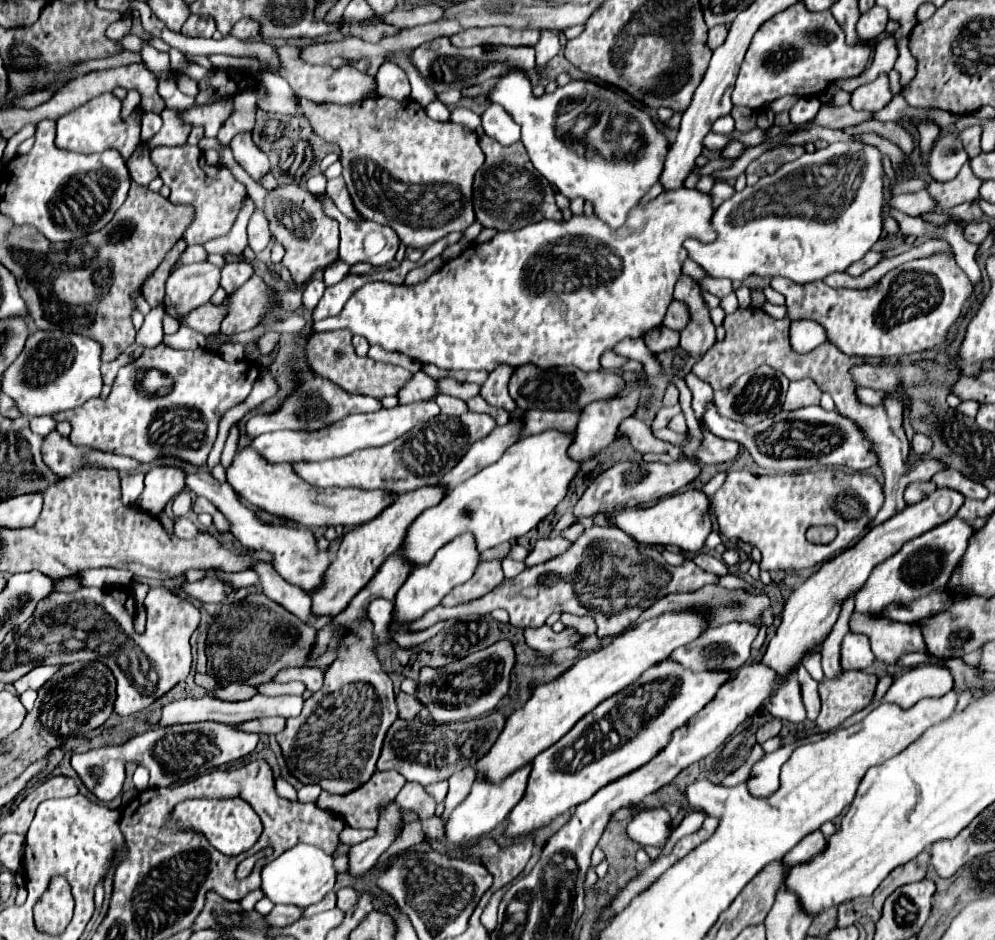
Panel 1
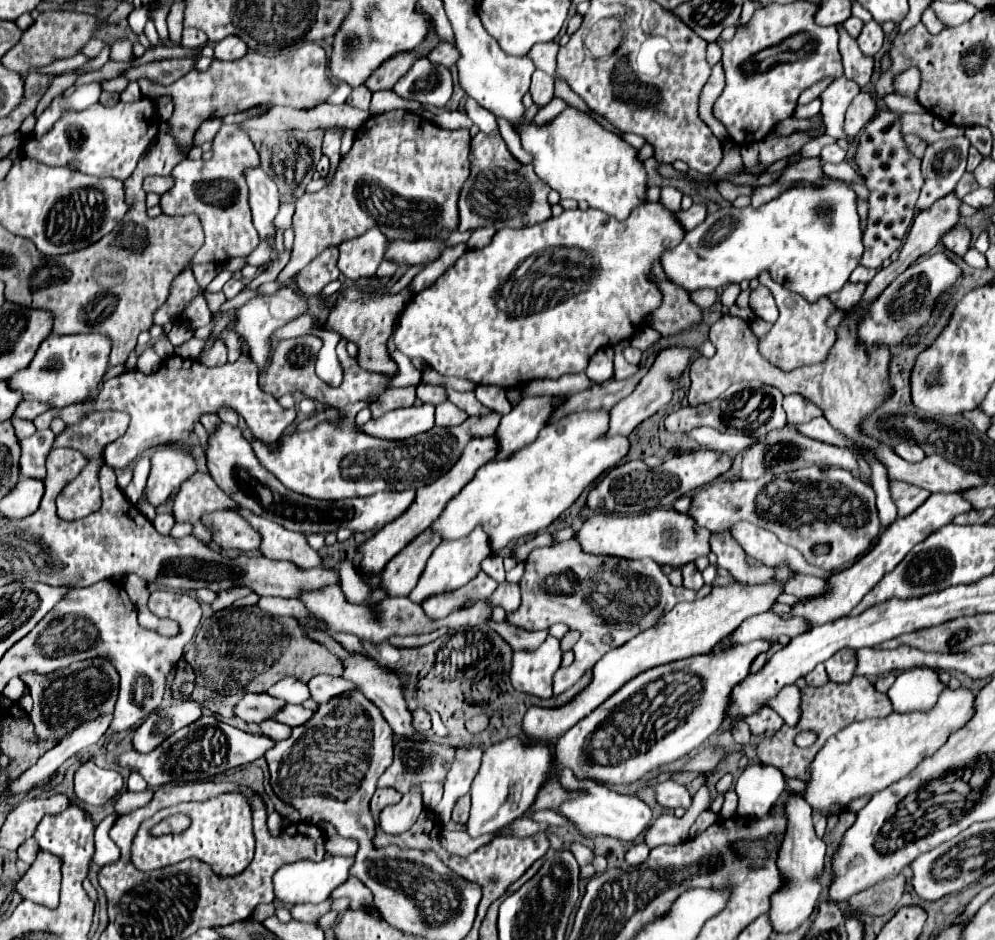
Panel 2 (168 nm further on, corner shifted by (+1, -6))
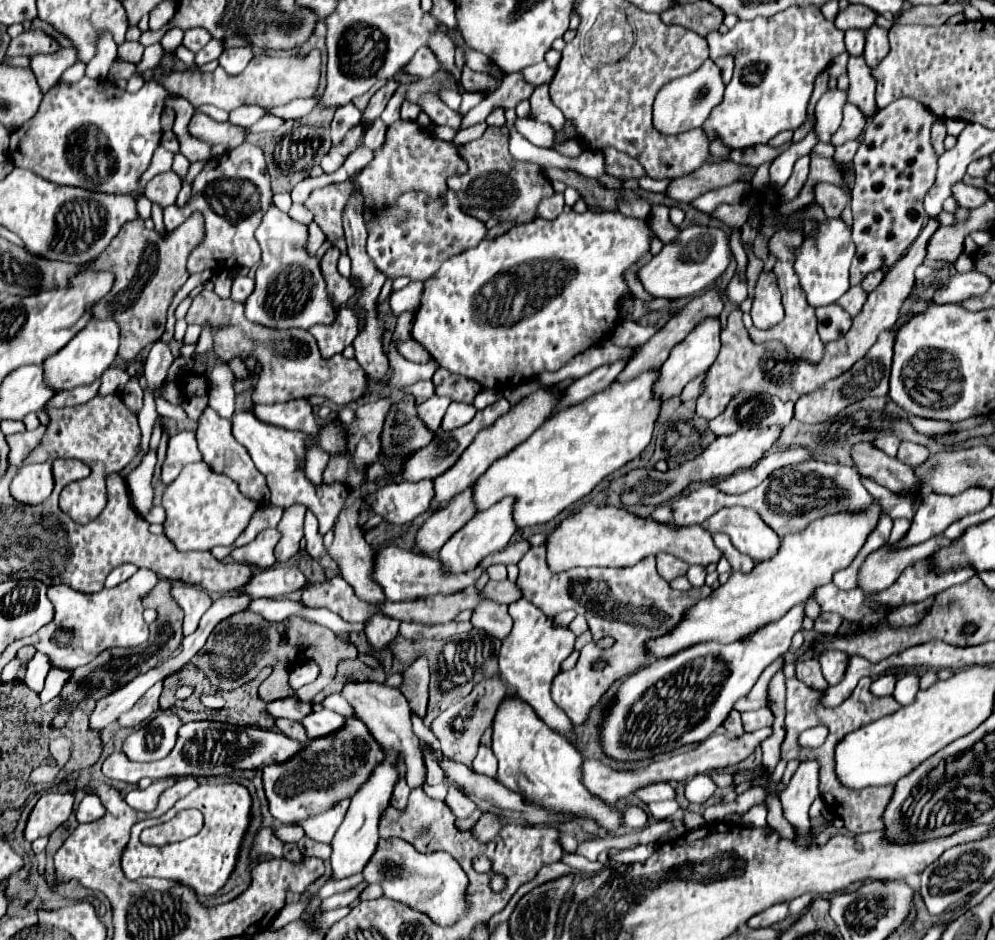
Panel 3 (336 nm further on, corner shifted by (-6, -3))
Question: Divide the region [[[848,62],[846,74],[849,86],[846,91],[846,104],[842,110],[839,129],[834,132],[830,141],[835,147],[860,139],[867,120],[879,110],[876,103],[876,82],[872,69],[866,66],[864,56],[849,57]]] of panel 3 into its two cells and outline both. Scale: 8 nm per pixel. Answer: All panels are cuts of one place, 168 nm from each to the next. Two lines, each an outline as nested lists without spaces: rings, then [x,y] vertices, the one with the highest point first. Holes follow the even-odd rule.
[[[864,56],[849,57],[847,73],[849,86],[846,91],[846,103],[857,106],[866,119],[871,119],[879,110],[876,103],[876,82],[872,69],[866,66]]]
[[[846,103],[842,110],[842,119],[839,129],[831,136],[830,144],[839,147],[846,142],[860,139],[863,135],[867,119],[857,106]]]

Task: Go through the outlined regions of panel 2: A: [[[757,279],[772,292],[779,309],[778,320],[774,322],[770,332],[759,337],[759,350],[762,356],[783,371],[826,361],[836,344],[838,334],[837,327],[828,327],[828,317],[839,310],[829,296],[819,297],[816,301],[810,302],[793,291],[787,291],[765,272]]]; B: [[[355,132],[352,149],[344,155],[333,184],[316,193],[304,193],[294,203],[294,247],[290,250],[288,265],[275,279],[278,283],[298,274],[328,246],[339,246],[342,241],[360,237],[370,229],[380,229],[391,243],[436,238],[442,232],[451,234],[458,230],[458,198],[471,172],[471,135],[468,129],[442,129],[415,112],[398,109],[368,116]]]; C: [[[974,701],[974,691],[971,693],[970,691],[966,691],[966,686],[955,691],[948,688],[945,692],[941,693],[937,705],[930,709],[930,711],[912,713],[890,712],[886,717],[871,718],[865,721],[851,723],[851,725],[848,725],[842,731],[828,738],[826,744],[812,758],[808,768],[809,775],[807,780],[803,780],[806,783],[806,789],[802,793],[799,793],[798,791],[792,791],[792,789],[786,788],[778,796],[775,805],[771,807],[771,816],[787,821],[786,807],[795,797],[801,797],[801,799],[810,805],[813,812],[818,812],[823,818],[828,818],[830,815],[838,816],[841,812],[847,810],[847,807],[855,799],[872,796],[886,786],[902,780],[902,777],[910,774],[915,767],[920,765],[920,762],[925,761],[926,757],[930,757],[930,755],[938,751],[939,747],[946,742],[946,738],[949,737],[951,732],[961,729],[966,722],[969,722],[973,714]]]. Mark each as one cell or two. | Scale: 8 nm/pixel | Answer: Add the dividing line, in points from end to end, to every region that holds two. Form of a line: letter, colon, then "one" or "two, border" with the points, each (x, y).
A: one
B: one
C: one

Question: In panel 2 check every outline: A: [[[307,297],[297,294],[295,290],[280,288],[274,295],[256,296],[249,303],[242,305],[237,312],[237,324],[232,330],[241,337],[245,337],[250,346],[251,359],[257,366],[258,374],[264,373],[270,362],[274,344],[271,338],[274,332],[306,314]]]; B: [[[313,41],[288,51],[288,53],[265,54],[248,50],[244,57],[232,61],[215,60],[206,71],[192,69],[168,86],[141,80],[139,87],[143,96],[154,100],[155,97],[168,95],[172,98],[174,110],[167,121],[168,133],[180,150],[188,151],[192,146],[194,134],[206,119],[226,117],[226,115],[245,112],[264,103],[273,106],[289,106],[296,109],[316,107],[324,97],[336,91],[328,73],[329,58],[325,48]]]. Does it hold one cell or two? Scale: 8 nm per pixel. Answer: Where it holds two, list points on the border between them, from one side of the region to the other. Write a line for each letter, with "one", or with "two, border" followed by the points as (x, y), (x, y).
A: one
B: one

